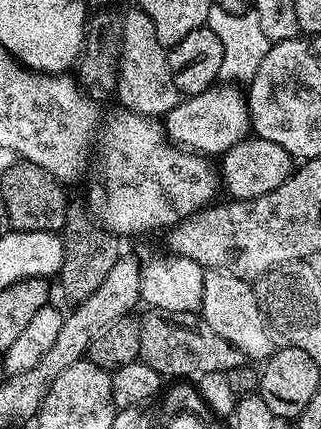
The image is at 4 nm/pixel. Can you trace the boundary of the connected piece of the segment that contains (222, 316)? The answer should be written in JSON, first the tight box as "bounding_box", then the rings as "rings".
{"bounding_box":[200,269,275,361],"rings":[[[210,269],[203,274],[200,314],[205,323],[212,325],[212,329],[216,329],[220,337],[224,337],[224,341],[236,345],[236,349],[240,349],[240,353],[247,360],[265,361],[275,350],[275,340],[266,322],[266,316],[262,314],[256,301],[253,286],[247,280],[233,275],[231,271]]]}

